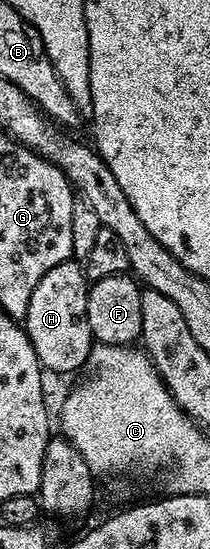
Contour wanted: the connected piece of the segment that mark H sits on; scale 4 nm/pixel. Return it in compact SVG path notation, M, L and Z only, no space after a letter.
M75 259L57 263L53 271L45 271L41 283L33 287L33 295L29 295L25 328L27 338L33 343L33 351L44 370L71 373L74 369L82 370L86 366L87 357L93 348L87 310L88 288L84 266Z

